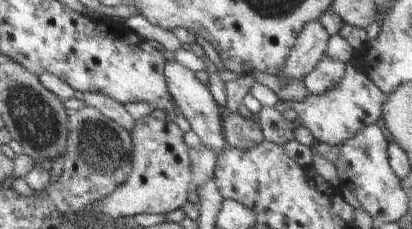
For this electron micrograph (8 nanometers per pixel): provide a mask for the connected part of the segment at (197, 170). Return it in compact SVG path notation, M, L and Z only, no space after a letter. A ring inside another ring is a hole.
M192 129L185 134L185 144L189 147L189 156L192 160L192 190L198 190L215 178L218 157L208 150Z

